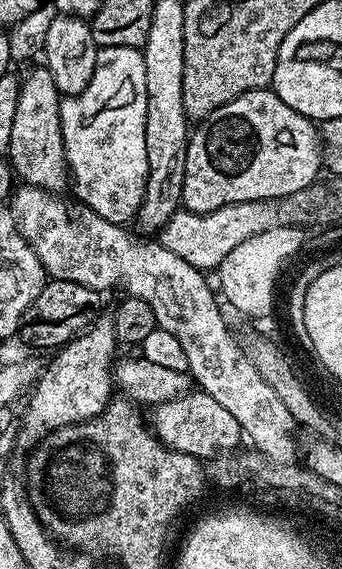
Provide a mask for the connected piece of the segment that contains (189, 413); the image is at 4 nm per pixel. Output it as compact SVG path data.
M189 392L171 402L171 409L172 413L164 413L168 411L157 412L160 414L156 417L154 433L168 448L176 449L180 453L201 459L207 459L207 457L212 459L225 451L235 450L232 448L235 447L236 440L242 437L238 419L234 419L234 415L230 415L230 411L226 411L226 407L222 407L222 403L209 397L204 397L202 400L199 392Z

